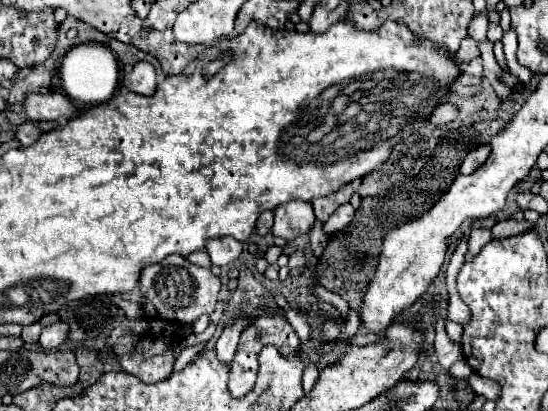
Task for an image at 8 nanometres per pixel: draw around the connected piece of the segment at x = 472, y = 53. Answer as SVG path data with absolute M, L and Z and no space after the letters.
M467 37L465 41L461 41L461 47L459 51L455 53L455 63L457 65L463 65L463 63L469 63L473 57L479 57L479 51L477 51L477 41L473 41L471 37Z

